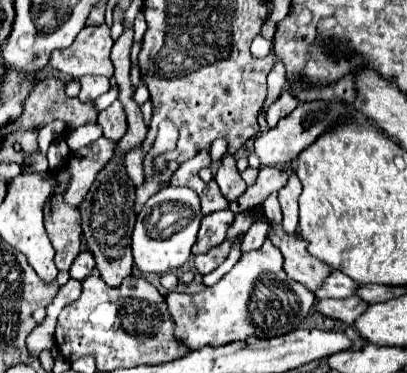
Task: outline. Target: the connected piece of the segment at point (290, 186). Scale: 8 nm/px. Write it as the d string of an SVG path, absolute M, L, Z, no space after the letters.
M290 174L288 184L278 192L278 200L282 206L282 226L286 232L296 232L298 228L298 196L302 192L302 184L296 174Z

